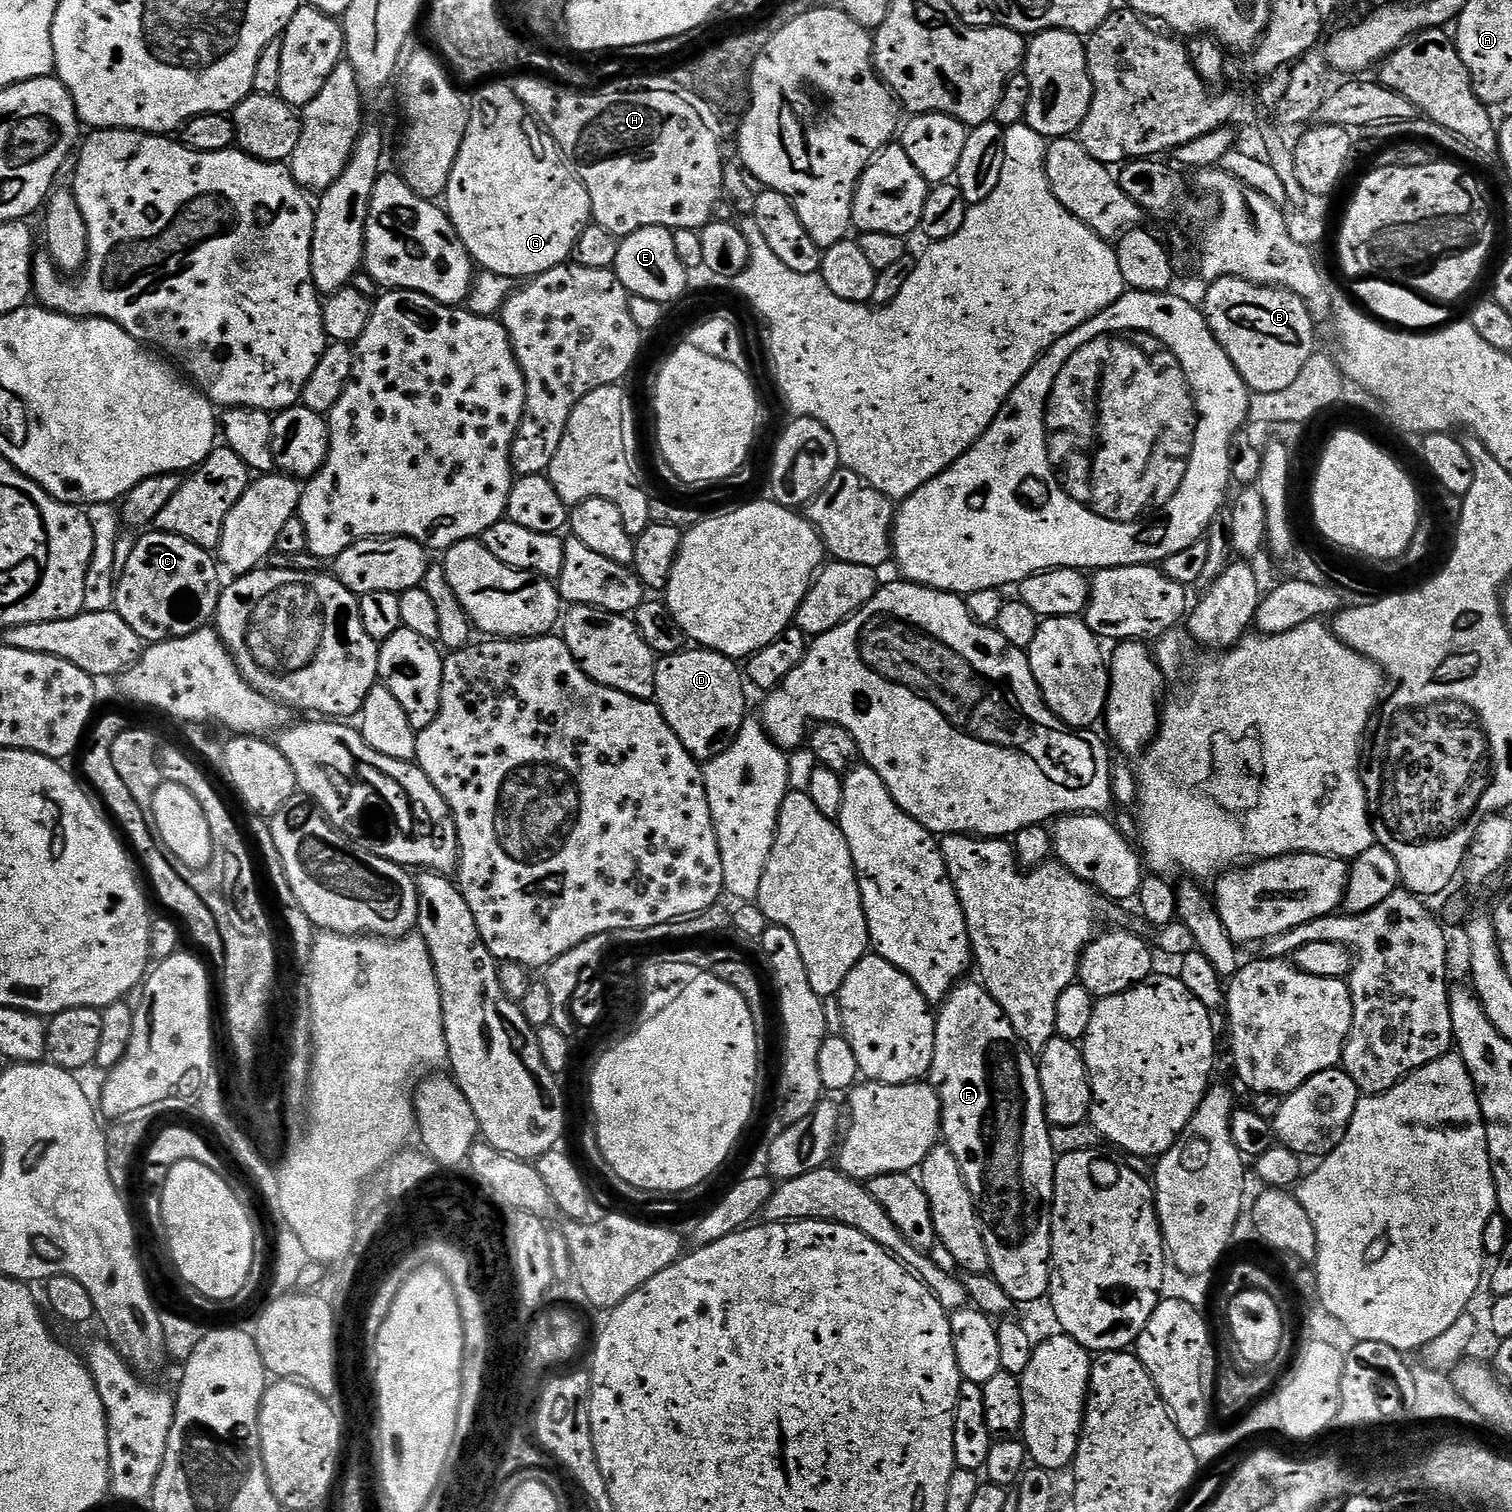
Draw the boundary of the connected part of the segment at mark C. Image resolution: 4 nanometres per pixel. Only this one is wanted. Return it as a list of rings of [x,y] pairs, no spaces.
[[[155,530],[145,531],[143,535],[137,539],[133,554],[130,555],[130,558],[126,558],[126,566],[119,569],[118,579],[115,581],[114,610],[123,618],[126,626],[130,626],[130,630],[134,630],[134,634],[140,636],[141,641],[155,642],[158,640],[175,640],[178,636],[189,636],[198,630],[209,627],[216,619],[216,611],[218,610],[218,602],[220,601],[220,593],[222,591],[222,579],[220,580],[219,571],[221,572],[221,569],[218,567],[217,557],[213,555],[209,549],[200,548],[194,542],[190,542],[186,538],[175,536],[169,532],[158,532]]]

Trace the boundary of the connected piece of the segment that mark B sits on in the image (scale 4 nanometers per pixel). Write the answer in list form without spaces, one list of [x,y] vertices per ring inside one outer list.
[[[1227,276],[1211,281],[1207,285],[1208,293],[1204,296],[1202,311],[1208,328],[1214,334],[1216,342],[1226,350],[1234,370],[1244,379],[1249,393],[1273,393],[1293,385],[1294,378],[1301,373],[1302,366],[1317,351],[1317,321],[1312,319],[1306,302],[1288,288],[1278,288],[1271,284],[1251,284],[1248,280],[1239,280],[1237,276]]]

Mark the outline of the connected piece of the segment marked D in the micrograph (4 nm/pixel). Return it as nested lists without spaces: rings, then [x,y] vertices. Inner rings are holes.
[[[688,646],[656,661],[654,702],[666,718],[670,730],[678,734],[678,742],[682,742],[682,746],[686,746],[698,762],[718,758],[718,754],[726,751],[738,738],[749,715],[744,688],[746,680],[741,665],[708,648]]]

